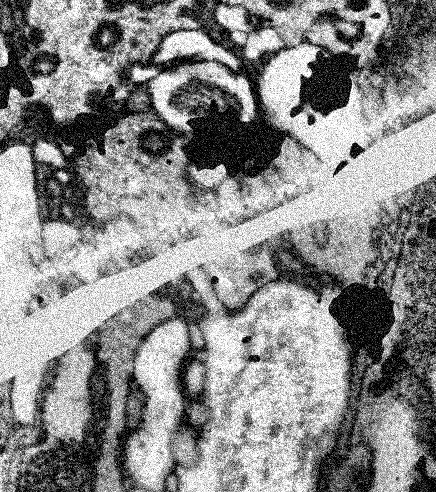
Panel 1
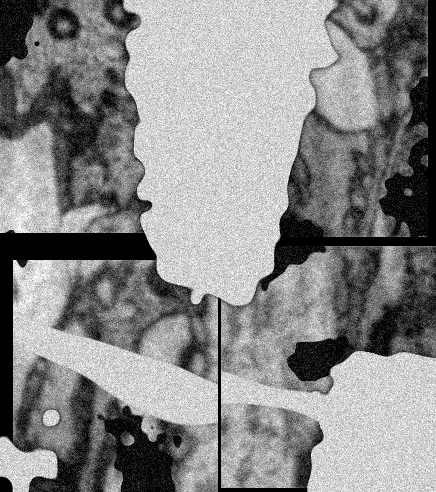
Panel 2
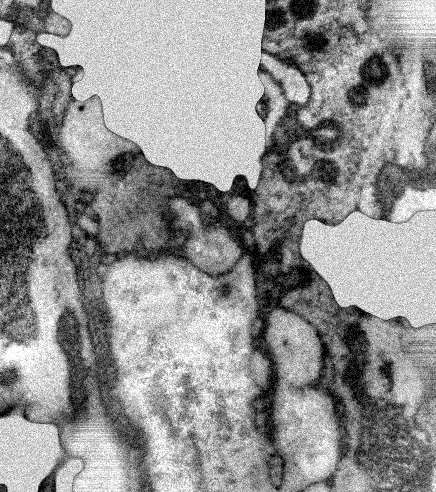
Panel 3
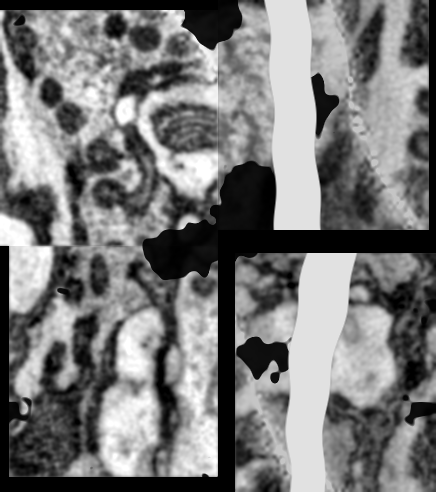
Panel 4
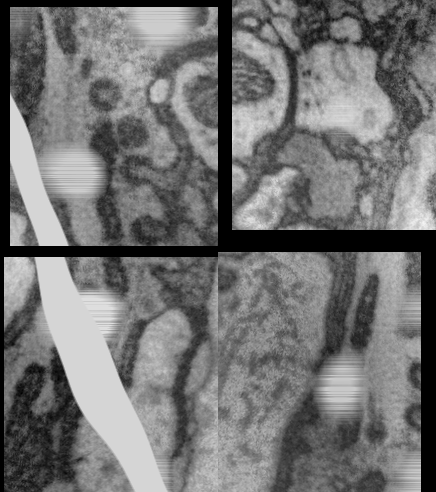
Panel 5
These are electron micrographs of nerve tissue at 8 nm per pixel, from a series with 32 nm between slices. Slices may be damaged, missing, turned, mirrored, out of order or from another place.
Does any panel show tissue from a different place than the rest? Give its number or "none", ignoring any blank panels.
none

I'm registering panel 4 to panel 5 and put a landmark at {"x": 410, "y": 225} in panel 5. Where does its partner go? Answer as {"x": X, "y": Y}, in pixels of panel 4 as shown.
{"x": 400, "y": 488}

